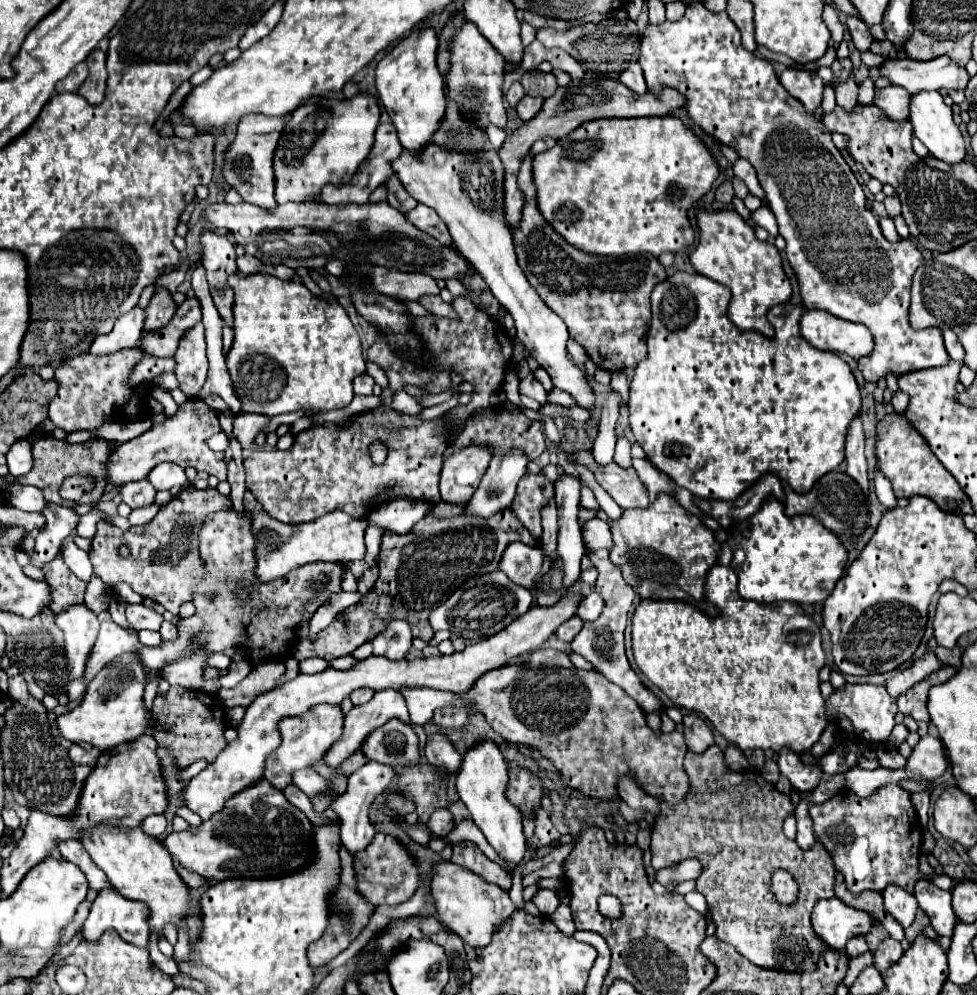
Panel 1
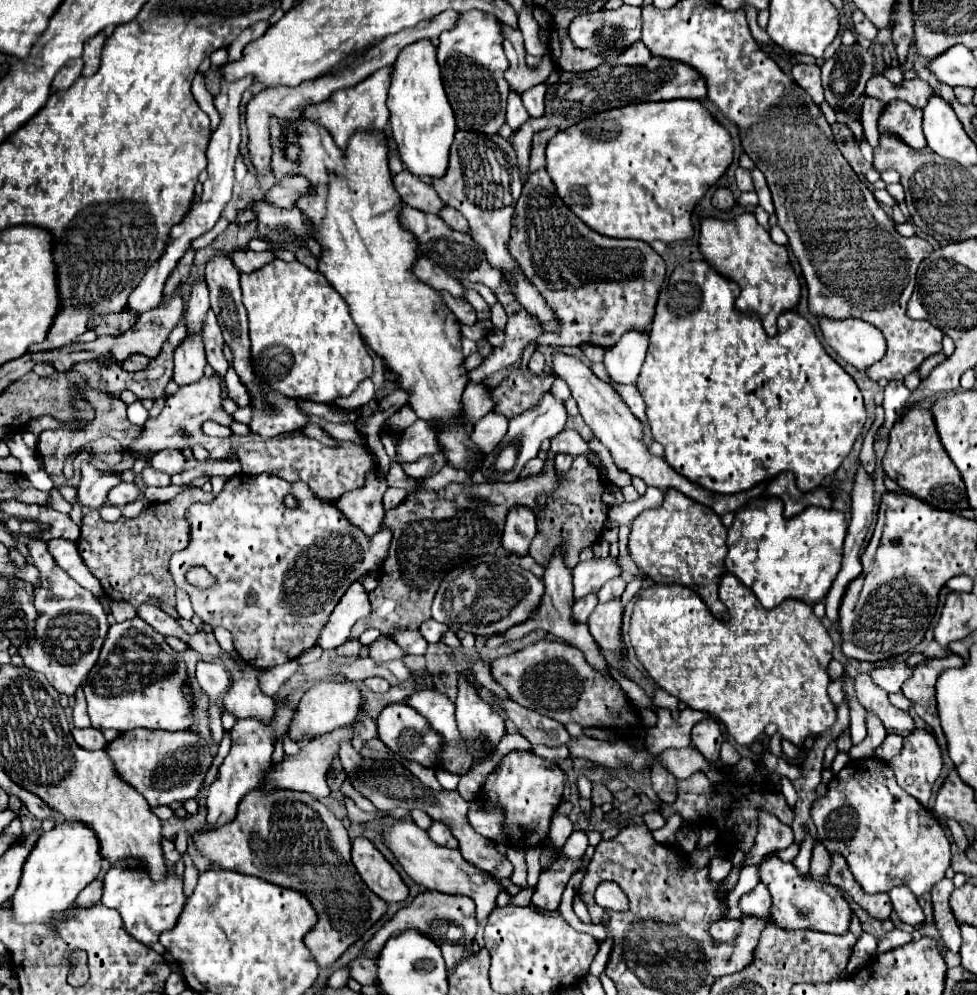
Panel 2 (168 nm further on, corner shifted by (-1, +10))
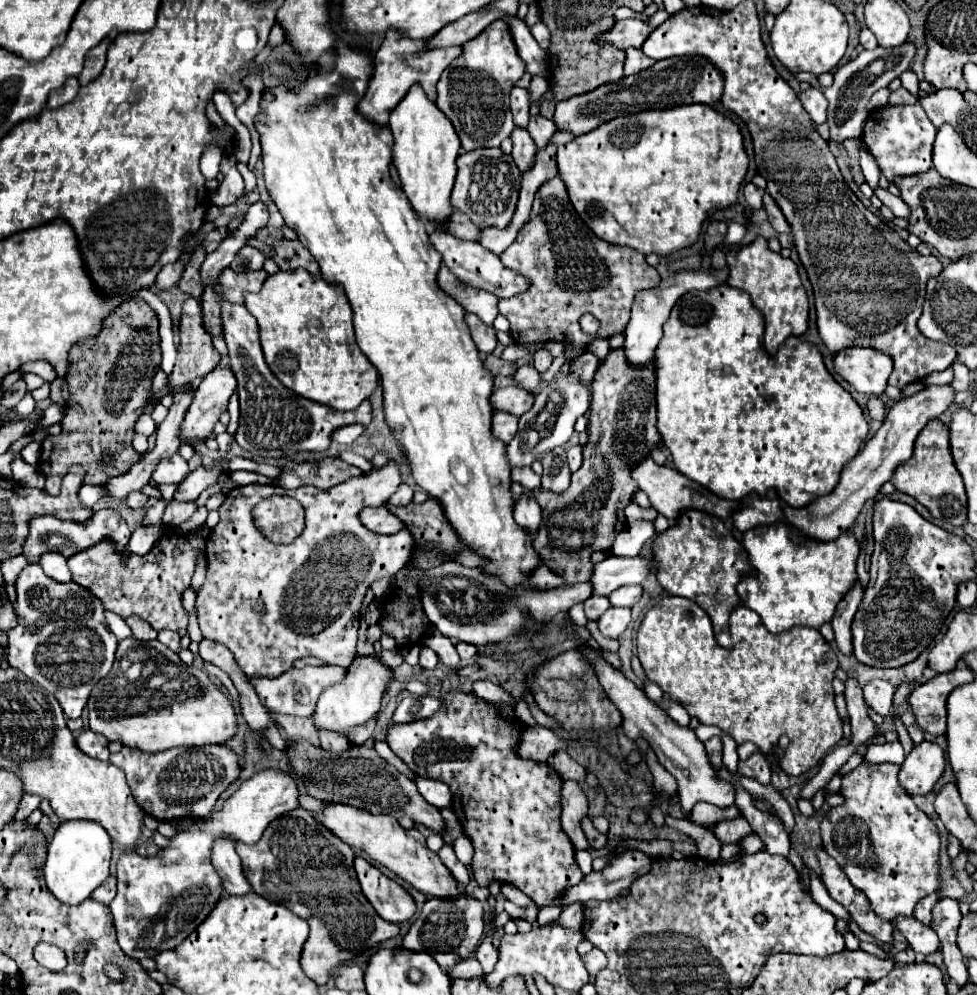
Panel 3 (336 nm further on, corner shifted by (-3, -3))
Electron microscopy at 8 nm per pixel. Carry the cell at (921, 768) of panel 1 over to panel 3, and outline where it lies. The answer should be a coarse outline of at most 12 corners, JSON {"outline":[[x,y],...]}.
{"outline":[[937,743],[913,747],[899,769],[909,795],[929,795],[945,769]]}

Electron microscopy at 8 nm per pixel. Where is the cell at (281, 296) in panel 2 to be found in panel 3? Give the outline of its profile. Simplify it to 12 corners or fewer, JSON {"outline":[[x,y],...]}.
{"outline":[[277,271],[245,307],[293,393],[355,409],[377,369],[341,289]]}

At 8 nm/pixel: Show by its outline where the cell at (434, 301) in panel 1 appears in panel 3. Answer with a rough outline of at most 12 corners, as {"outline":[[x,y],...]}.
{"outline":[[465,313],[477,349],[493,353],[495,329],[483,325],[479,317]]}

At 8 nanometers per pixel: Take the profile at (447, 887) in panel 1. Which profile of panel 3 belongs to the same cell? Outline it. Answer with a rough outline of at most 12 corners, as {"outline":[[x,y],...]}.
{"outline":[[329,805],[323,825],[427,897],[461,887],[417,829]]}

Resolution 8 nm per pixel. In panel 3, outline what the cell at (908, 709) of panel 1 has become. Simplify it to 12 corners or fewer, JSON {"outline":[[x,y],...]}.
{"outline":[[941,673],[909,695],[917,725],[945,735],[945,699],[959,681]]}

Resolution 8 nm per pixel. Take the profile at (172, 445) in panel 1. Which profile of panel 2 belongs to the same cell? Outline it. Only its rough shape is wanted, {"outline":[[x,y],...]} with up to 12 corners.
{"outline":[[203,376],[169,396],[131,450],[149,458],[163,448],[201,444],[213,460],[231,454],[229,438],[209,438],[221,408],[221,378]]}

